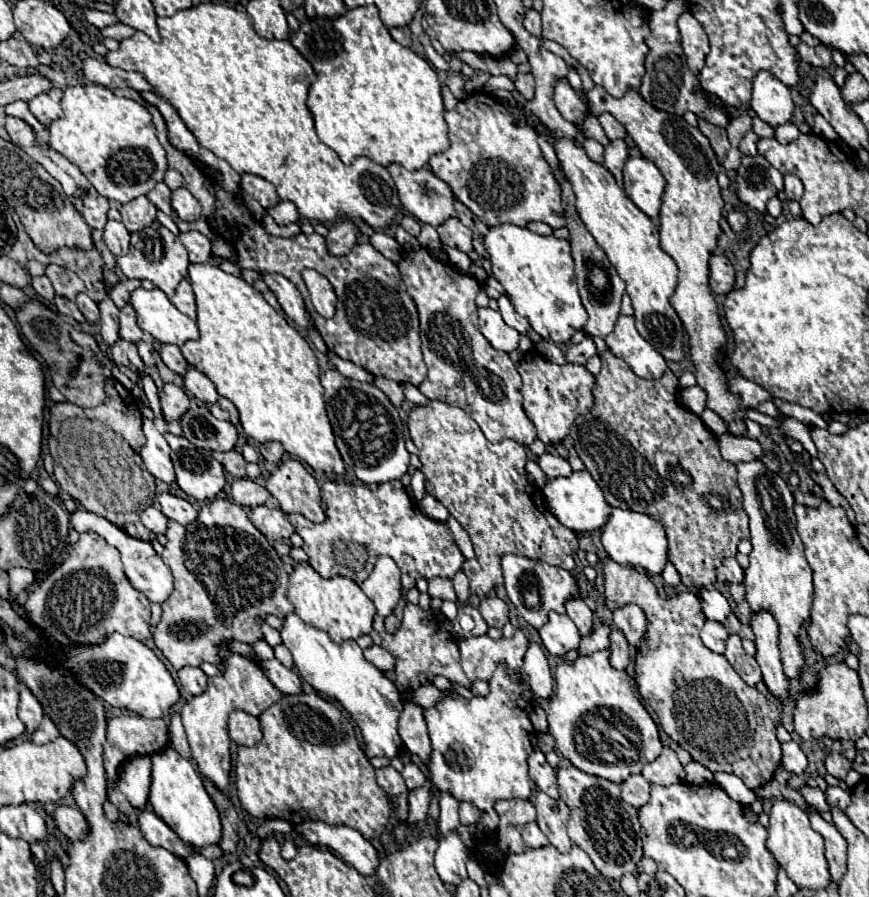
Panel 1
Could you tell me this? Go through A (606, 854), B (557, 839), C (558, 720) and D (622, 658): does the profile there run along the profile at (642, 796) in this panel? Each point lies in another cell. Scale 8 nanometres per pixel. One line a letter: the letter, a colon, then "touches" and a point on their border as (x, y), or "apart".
A: touches (624, 800)
B: apart
C: touches (628, 776)
D: apart

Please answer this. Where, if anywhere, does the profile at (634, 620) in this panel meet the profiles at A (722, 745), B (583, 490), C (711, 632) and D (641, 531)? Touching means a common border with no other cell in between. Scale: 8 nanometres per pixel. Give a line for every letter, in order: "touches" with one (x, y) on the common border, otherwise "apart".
A: touches (645, 617)
B: apart
C: apart
D: apart

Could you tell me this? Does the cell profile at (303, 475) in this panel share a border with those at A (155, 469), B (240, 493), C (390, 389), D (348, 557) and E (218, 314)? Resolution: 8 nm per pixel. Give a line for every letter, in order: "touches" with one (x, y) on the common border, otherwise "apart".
A: apart
B: touches (267, 490)
C: apart
D: touches (311, 520)
E: touches (294, 458)

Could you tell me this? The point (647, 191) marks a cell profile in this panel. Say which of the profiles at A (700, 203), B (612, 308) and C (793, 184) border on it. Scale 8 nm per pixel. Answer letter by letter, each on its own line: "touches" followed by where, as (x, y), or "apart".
A: touches (660, 172)
B: apart
C: apart

